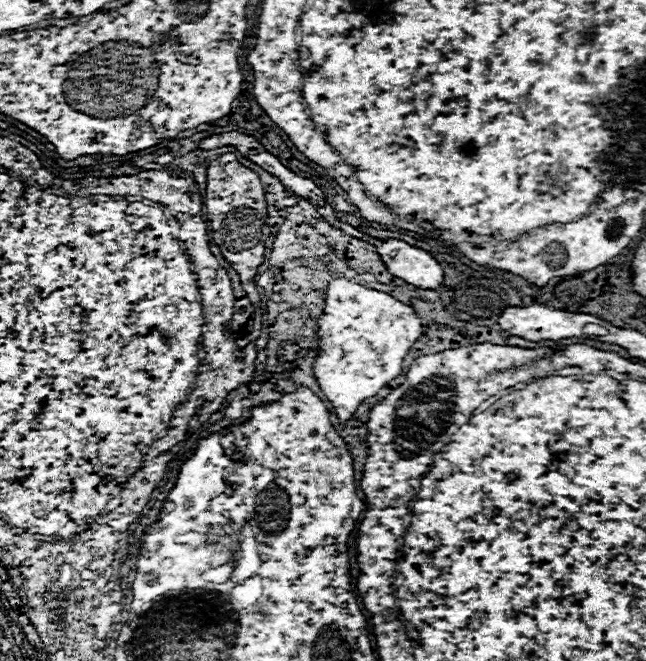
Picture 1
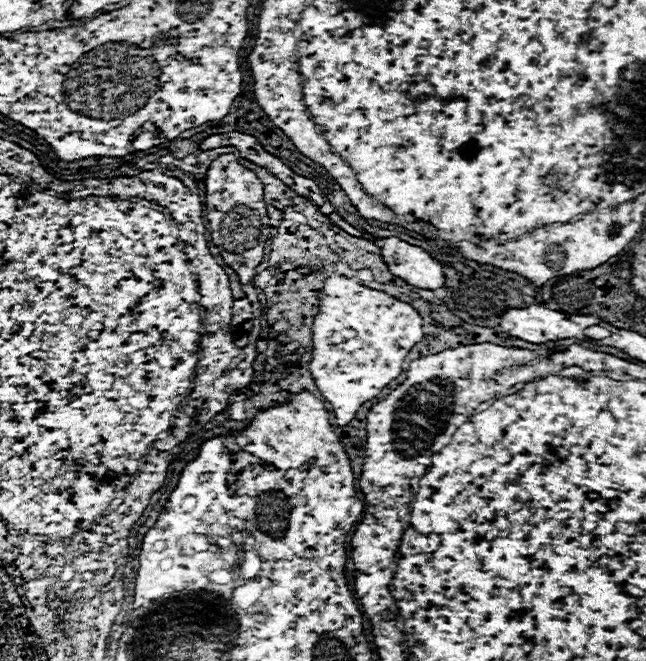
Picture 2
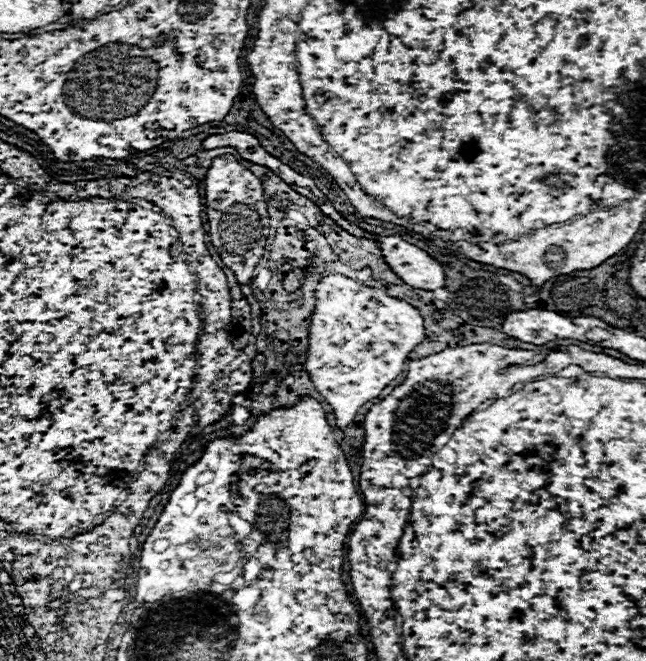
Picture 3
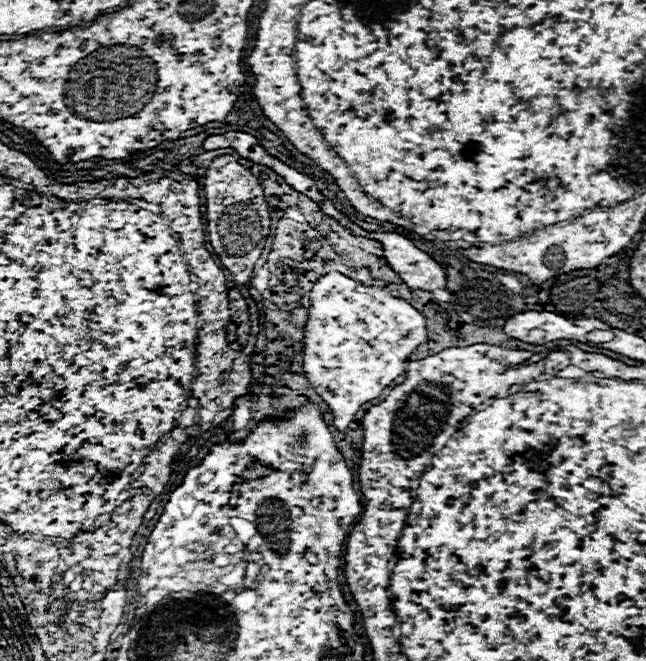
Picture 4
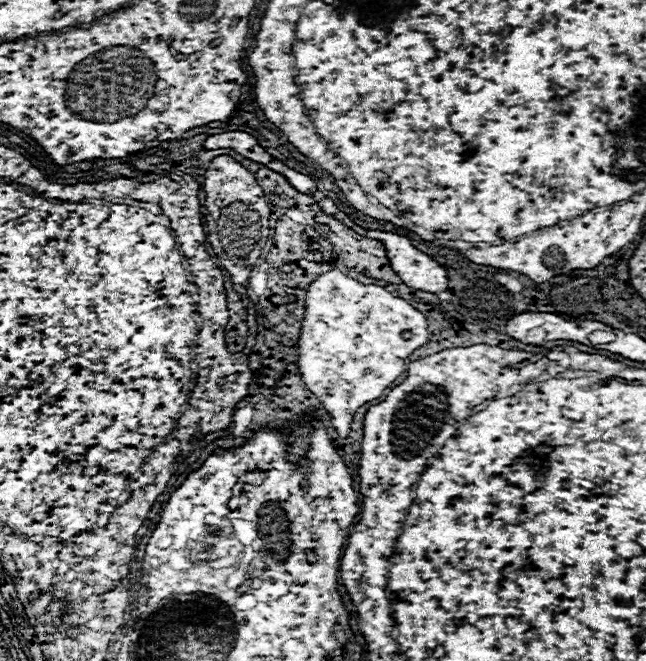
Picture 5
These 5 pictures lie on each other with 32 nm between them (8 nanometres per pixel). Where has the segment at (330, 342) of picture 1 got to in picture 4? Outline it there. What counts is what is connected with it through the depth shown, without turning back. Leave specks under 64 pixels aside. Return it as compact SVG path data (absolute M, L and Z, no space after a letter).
M330 272L322 276L314 284L310 292L310 300L312 300L312 308L308 312L308 322L304 330L306 346L304 346L302 368L312 388L322 396L322 400L328 404L330 412L334 414L334 426L340 432L344 432L352 422L354 414L358 412L358 408L368 400L378 398L382 390L406 370L406 360L410 352L428 340L426 320L406 300L390 296L384 288L364 286L358 280L352 280L340 272Z

